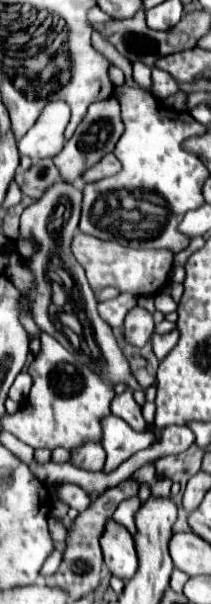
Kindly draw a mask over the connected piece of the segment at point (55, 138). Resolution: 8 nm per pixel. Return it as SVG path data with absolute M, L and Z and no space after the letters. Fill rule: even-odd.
M51 101L35 127L31 127L21 139L19 139L19 153L27 155L31 159L45 159L55 157L63 149L63 131L69 121L69 109L63 105L63 101Z

